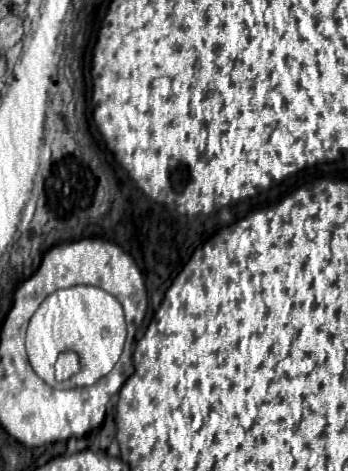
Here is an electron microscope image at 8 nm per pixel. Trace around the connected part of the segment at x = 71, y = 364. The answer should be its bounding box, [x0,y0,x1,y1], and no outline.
[55,351,81,371]

